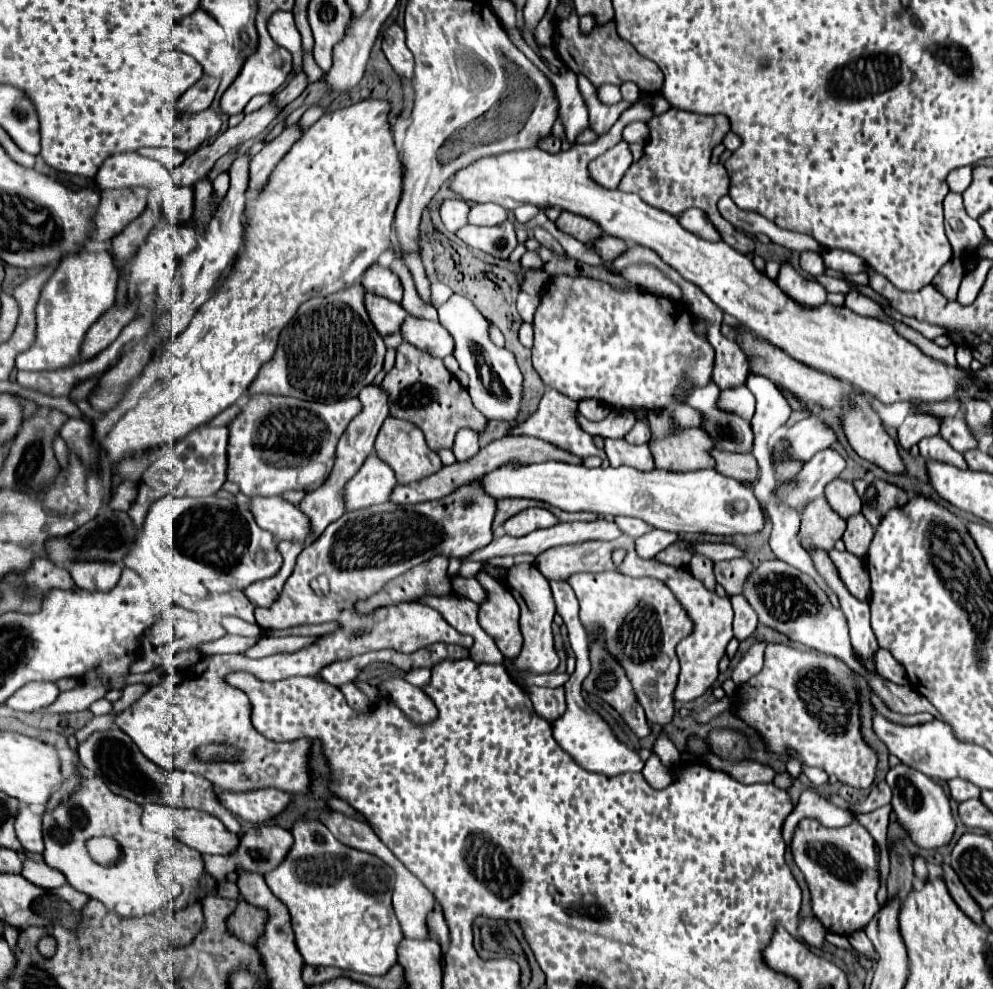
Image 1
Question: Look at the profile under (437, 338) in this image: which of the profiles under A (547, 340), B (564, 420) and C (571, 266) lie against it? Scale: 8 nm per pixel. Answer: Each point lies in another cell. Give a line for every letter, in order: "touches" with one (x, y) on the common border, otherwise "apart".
A: apart
B: apart
C: apart

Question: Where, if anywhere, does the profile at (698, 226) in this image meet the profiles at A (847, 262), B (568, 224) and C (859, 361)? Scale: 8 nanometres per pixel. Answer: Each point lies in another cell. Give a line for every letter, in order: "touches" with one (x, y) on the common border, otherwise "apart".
A: apart
B: apart
C: touches (694, 233)

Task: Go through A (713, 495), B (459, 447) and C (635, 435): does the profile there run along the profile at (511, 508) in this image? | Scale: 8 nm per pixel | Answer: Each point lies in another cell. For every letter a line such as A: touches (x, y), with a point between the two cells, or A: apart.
A: touches (527, 498)
B: apart
C: apart

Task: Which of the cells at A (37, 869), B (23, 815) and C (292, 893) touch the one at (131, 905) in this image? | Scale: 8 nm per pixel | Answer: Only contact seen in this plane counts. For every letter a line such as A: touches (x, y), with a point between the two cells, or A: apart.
A: touches (55, 868)
B: touches (41, 832)
C: apart

